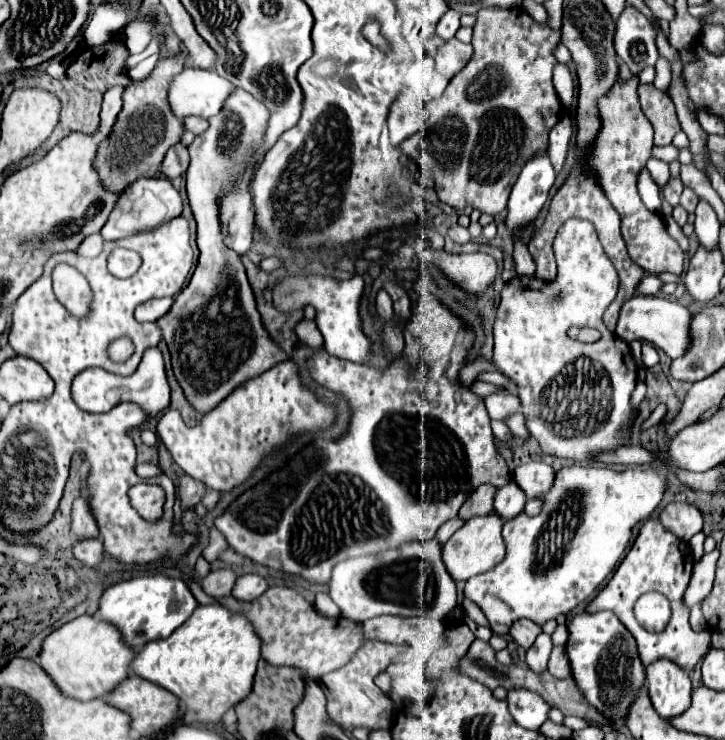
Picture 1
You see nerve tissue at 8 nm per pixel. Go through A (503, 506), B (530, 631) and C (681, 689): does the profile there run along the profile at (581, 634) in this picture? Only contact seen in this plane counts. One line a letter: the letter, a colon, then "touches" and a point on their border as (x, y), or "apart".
A: apart
B: apart
C: touches (644, 676)

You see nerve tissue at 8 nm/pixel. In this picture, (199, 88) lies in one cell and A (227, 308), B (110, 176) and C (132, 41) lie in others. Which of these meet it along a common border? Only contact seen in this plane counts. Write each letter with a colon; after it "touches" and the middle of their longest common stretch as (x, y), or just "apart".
A: touches (223, 104)
B: touches (167, 95)
C: apart

